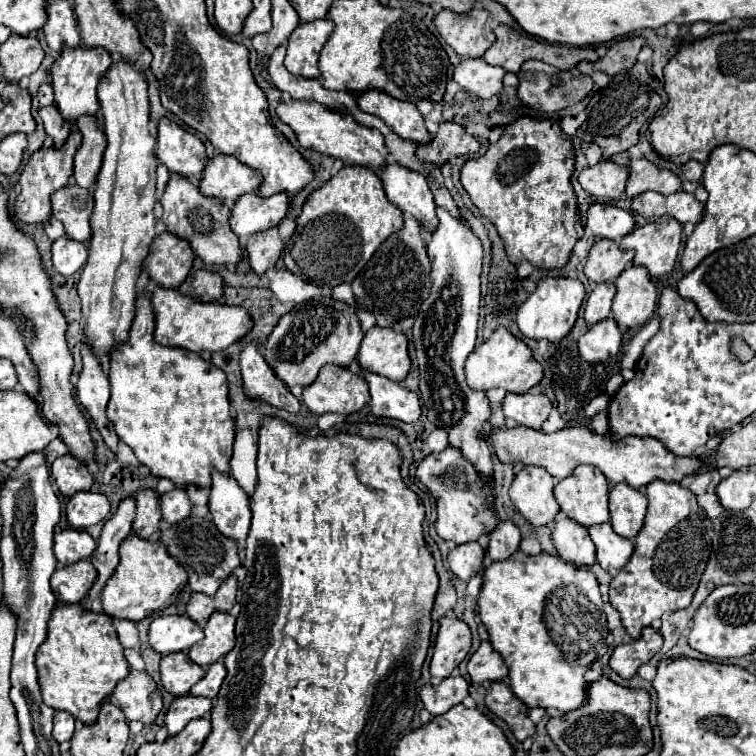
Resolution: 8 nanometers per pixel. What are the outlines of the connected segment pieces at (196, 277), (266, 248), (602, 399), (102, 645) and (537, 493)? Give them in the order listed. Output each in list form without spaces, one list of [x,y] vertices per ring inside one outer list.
[[[197,270],[179,286],[179,290],[201,302],[217,302],[223,296],[223,286],[223,278],[217,272]]]
[[[277,228],[249,236],[247,258],[249,258],[251,270],[259,276],[265,274],[269,268],[275,266],[275,262],[281,256],[281,250],[283,250],[283,240],[279,238]]]
[[[600,393],[597,395],[597,398],[593,398],[591,402],[589,402],[589,406],[585,408],[585,416],[587,418],[593,418],[595,414],[599,414],[599,412],[603,412],[603,410],[607,410],[609,408],[609,396],[606,393]]]
[[[55,606],[47,624],[47,640],[39,646],[35,666],[39,672],[43,702],[55,710],[53,738],[67,742],[73,736],[75,718],[83,724],[95,722],[105,700],[111,698],[119,680],[129,674],[129,664],[123,656],[123,646],[117,640],[117,632],[107,614],[97,614],[81,606]]]
[[[523,466],[509,488],[509,496],[533,526],[545,526],[553,522],[559,512],[559,504],[553,496],[555,484],[557,480],[545,468]]]

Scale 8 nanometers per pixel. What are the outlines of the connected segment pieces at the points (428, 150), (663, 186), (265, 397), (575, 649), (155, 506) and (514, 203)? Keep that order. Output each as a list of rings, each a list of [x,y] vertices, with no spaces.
[[[443,122],[439,126],[439,132],[429,144],[419,144],[417,158],[421,162],[431,162],[435,166],[443,166],[445,162],[479,152],[479,142],[465,132],[463,126],[455,122]]]
[[[631,158],[629,164],[631,176],[627,182],[627,198],[635,198],[647,190],[655,190],[659,194],[675,194],[681,190],[681,180],[671,170],[659,168],[645,158]]]
[[[247,344],[241,354],[241,376],[243,376],[243,392],[251,400],[267,402],[275,408],[283,408],[291,414],[299,414],[301,402],[289,392],[275,372],[267,368],[267,362],[257,344]]]
[[[505,520],[495,526],[489,534],[489,556],[493,562],[485,568],[483,586],[479,596],[479,618],[489,632],[493,648],[503,656],[509,668],[509,684],[515,696],[527,706],[557,708],[559,712],[571,712],[583,706],[587,698],[585,672],[601,656],[603,640],[607,638],[607,620],[603,612],[603,600],[599,592],[599,582],[593,572],[581,570],[557,556],[541,552],[537,556],[523,554],[519,550],[521,534],[519,528]]]
[[[137,490],[137,516],[133,524],[133,534],[141,538],[149,538],[159,532],[161,510],[159,510],[159,494],[157,490]]]
[[[519,118],[481,158],[467,160],[461,182],[471,202],[489,218],[503,238],[507,258],[515,266],[523,260],[541,270],[563,268],[577,242],[577,198],[571,186],[575,152],[571,138],[555,120]]]

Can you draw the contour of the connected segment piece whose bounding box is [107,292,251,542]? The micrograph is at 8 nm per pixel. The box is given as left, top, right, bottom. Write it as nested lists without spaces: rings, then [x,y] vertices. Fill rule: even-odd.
[[[143,292],[135,306],[129,340],[121,342],[109,358],[111,398],[107,418],[119,440],[129,444],[137,460],[155,476],[167,476],[177,486],[193,484],[209,488],[211,484],[209,512],[215,526],[221,534],[241,542],[247,538],[251,526],[251,510],[249,496],[229,476],[235,426],[227,398],[227,376],[195,352],[161,346],[153,340],[155,314],[149,292]]]

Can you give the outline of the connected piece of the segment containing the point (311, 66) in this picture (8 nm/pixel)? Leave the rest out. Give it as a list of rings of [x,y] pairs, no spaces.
[[[329,18],[299,24],[289,36],[285,68],[295,76],[319,78],[319,68],[317,68],[319,52],[333,34],[333,28],[335,28],[333,20]]]

